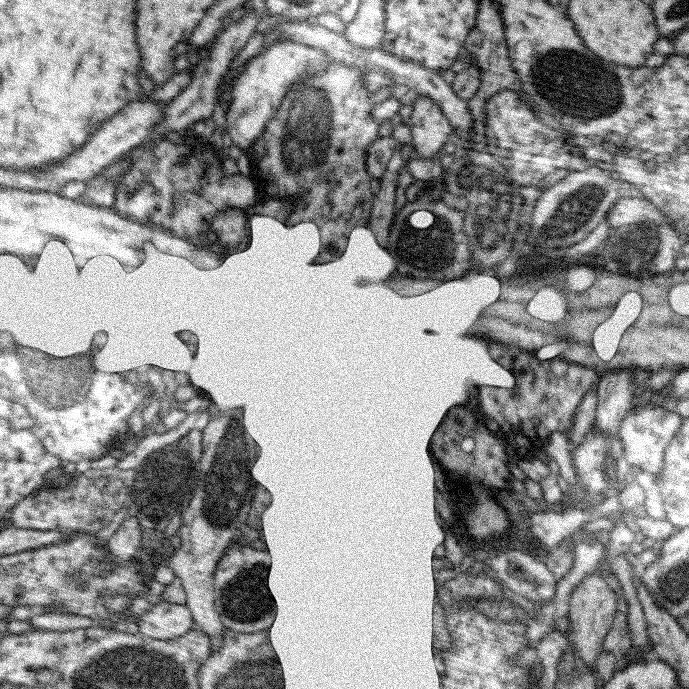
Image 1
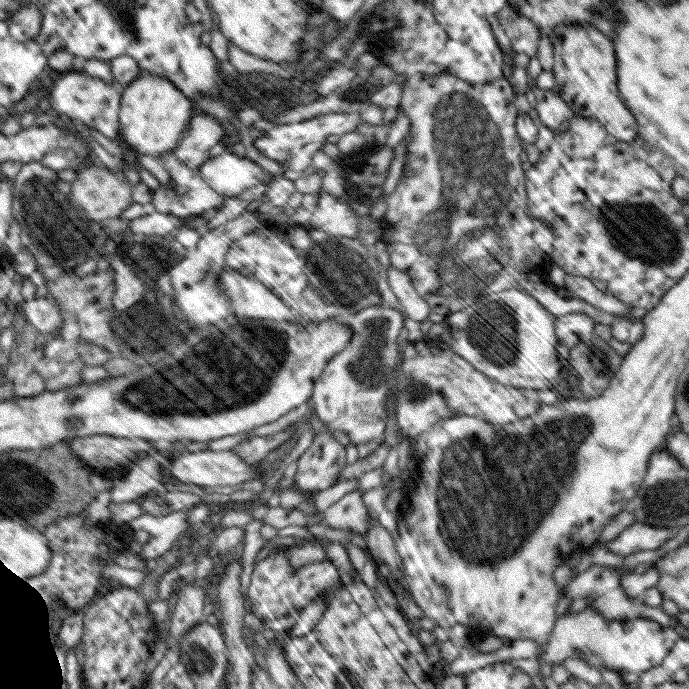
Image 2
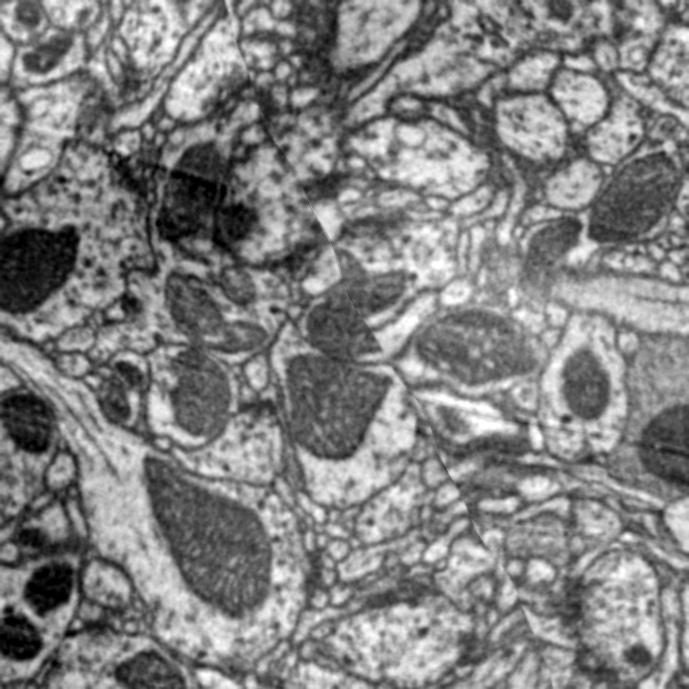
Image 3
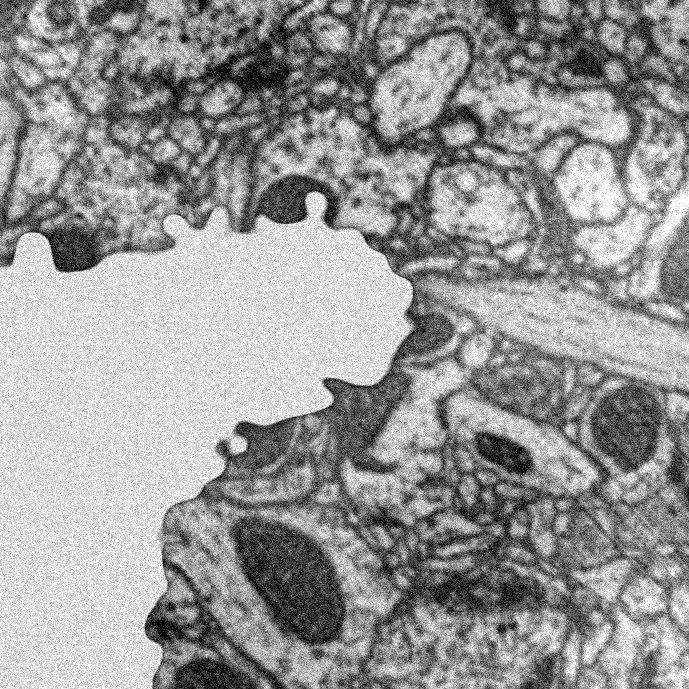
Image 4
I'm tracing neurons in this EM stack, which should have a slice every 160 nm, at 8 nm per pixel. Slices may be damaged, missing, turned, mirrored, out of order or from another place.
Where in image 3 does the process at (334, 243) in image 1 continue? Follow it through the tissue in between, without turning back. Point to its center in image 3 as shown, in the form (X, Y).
(205, 298)

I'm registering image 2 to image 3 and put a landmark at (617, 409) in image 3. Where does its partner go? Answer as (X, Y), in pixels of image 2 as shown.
(65, 450)

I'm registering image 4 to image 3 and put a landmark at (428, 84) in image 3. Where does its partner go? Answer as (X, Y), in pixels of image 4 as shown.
(486, 127)

